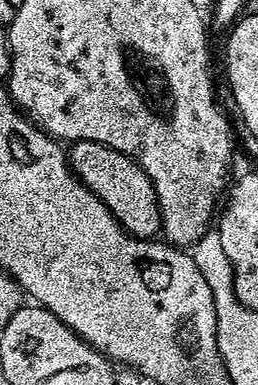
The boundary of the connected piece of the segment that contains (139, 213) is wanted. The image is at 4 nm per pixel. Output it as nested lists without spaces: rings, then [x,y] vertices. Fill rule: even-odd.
[[[94,140],[71,143],[67,155],[76,177],[100,197],[102,204],[106,204],[129,234],[152,240],[161,233],[162,215],[156,189],[152,181],[144,177],[144,169],[133,158]]]

